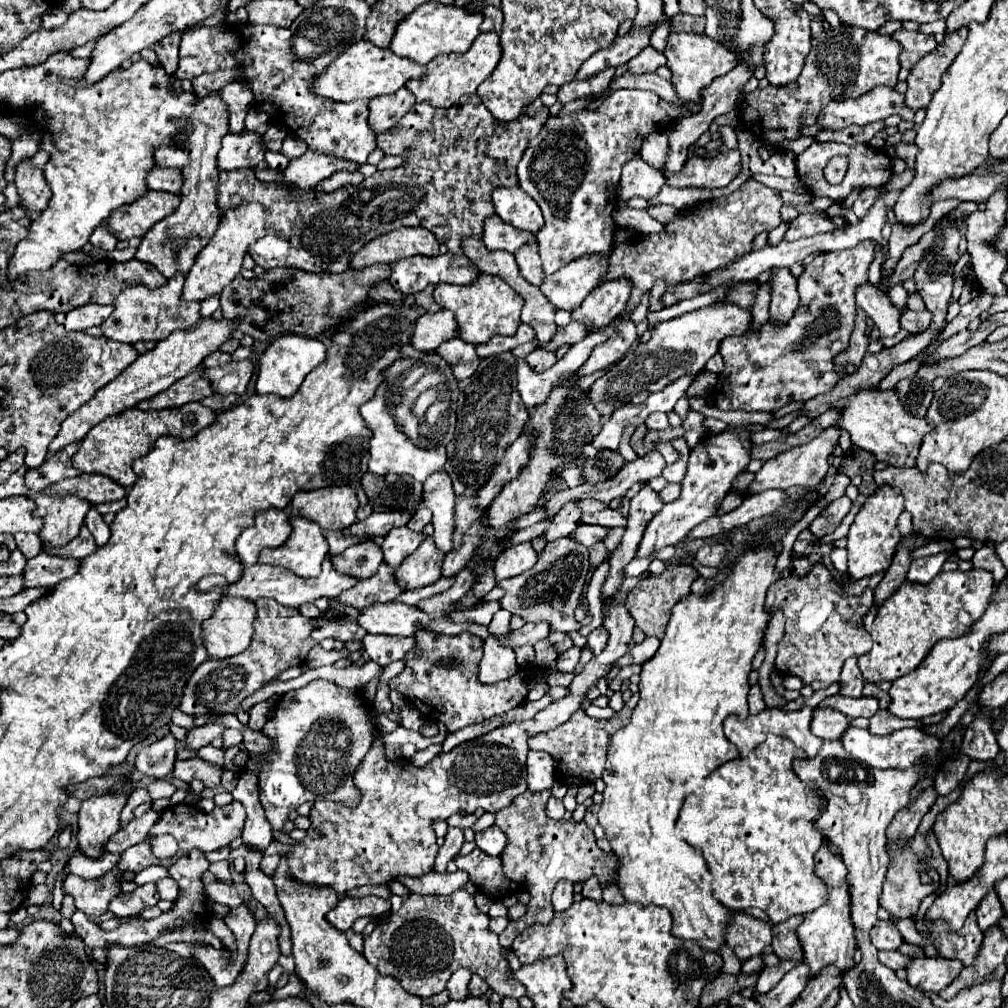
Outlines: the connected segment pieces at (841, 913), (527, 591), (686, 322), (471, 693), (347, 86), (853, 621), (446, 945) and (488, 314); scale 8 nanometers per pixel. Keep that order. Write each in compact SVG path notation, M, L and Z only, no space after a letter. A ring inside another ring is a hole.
M823 842L819 852L815 854L815 876L819 876L827 884L829 898L827 898L827 902L823 906L819 906L817 910L805 914L805 920L797 930L801 948L803 948L803 962L807 962L811 978L813 978L813 974L819 974L819 970L825 968L825 966L837 966L843 972L853 968L855 966L853 952L857 948L855 934L853 934L855 930L853 930L853 924L851 924L849 886L845 884L847 868L841 862L839 854L829 852L829 842Z
M561 538L555 542L547 542L545 550L539 554L537 564L515 576L515 578L507 578L501 580L497 586L505 588L505 598L501 600L501 606L505 610L509 610L515 616L521 616L525 622L549 622L551 630L561 630L561 632L573 632L579 630L581 624L575 620L573 610L577 608L577 600L563 602L563 592L561 586L569 586L569 584L561 584L561 580L587 580L587 568L589 568L589 550L575 542L573 538Z
M719 302L715 306L693 310L673 320L659 322L651 330L649 342L639 344L633 354L629 354L621 364L611 368L593 384L593 388L589 390L591 402L603 418L609 418L613 410L623 404L623 400L629 402L629 398L641 390L657 392L679 376L697 376L705 368L707 360L717 354L719 342L727 336L743 336L751 324L751 318L751 310L743 310L741 306L735 306L731 302Z
M423 630L421 634L415 634L415 640L415 650L419 654L415 656L415 650L411 650L405 656L405 670L391 678L389 686L399 690L407 698L407 702L413 704L427 720L435 724L445 724L447 732L455 732L495 714L513 710L515 706L519 706L519 702L527 698L527 680L531 676L529 668L521 668L515 676L501 682L479 682L479 662L483 656L483 640L479 636L473 636L469 632L457 636L437 636ZM439 660L455 660L455 664L435 666L435 662Z
M359 40L351 44L323 74L315 76L315 84L311 84L311 90L319 94L321 98L331 98L337 102L351 102L351 100L371 100L375 96L383 94L395 94L399 88L405 86L411 78L421 78L425 74L425 68L411 62L409 58L395 56L389 48L377 48L367 40Z
M815 564L803 578L781 578L767 592L767 606L785 612L787 626L785 636L779 642L775 668L781 674L793 674L813 690L821 690L839 680L841 666L851 656L861 656L871 650L871 636L857 626L857 622L869 612L873 592L869 596L851 598L845 596L841 584L831 576L825 564Z
M455 890L455 894L447 894L447 896L409 894L405 898L403 906L397 912L393 912L387 920L379 922L375 926L375 932L371 932L365 938L363 956L381 974L393 976L395 980L399 980L399 984L409 994L415 994L415 996L421 996L421 998L429 998L429 996L435 996L441 990L445 990L447 980L451 978L451 974L457 968L469 968L473 974L479 974L489 984L489 990L493 990L501 998L505 998L505 996L509 996L509 998L525 996L525 986L523 984L511 986L513 984L511 968L509 968L509 962L505 958L505 950L499 944L497 934L493 934L489 930L489 916L481 914L477 910L473 896L467 894L465 890Z
M479 274L479 278L467 286L455 284L439 284L433 290L435 302L445 310L451 310L459 322L459 334L465 342L473 346L487 342L491 336L511 336L519 326L519 314L523 308L523 298L503 282L503 278L495 278L491 274Z

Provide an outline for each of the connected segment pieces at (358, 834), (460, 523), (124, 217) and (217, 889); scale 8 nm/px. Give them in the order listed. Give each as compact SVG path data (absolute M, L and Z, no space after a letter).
M645 484L641 488L641 492L631 500L631 510L629 510L629 516L627 516L625 534L623 534L619 546L615 548L615 552L609 558L609 574L607 574L607 578L603 582L603 588L601 588L603 626L609 632L609 642L607 642L605 650L601 654L593 656L591 662L573 678L573 682L569 686L571 688L569 696L565 696L561 700L555 700L551 706L537 712L535 718L531 718L527 722L511 722L511 724L505 724L505 726L485 734L485 736L479 736L471 742L463 742L461 746L453 748L451 752L433 758L423 768L417 768L409 760L403 760L403 758L389 760L385 756L383 742L375 740L371 750L367 752L367 756L363 758L363 762L359 764L359 768L355 772L355 786L363 794L361 804L357 808L347 808L347 806L337 804L337 802L315 802L313 808L311 808L311 814L309 814L311 826L307 830L307 836L303 840L299 840L295 846L291 846L291 850L287 854L289 876L291 878L295 876L297 882L303 882L307 886L331 888L331 890L337 892L337 896L345 896L349 890L359 888L359 886L385 884L399 874L403 874L403 876L423 876L423 874L433 870L433 862L435 862L435 856L437 856L437 844L435 844L435 832L433 832L433 822L435 820L447 820L451 814L459 814L459 812L473 814L479 806L483 806L483 810L487 810L487 812L497 812L501 808L507 808L513 802L513 798L523 794L527 790L527 782L525 782L525 776L527 776L525 760L527 760L527 752L529 752L527 740L531 736L539 734L539 732L547 732L547 730L557 728L559 724L567 722L571 718L571 714L575 710L579 710L581 702L585 700L585 692L591 686L595 686L597 678L605 676L611 670L613 662L619 660L621 656L625 656L635 646L633 636L631 636L635 624L633 624L633 618L631 618L627 606L625 604L611 606L611 604L605 604L605 602L609 602L613 598L613 594L619 590L621 582L625 580L623 578L623 566L627 566L627 562L631 562L635 558L635 548L639 548L639 538L643 536L643 530L645 530L647 522L661 508L663 508L663 502L657 496L657 492L651 490L649 484Z
M455 498L455 530L453 530L453 550L463 544L463 536L473 526L475 520L479 520L479 510L471 510L471 502L467 498Z
M147 190L147 194L139 198L139 202L131 202L115 210L115 214L107 218L105 226L119 240L143 238L155 222L173 214L177 206L179 206L179 196Z
M213 882L213 884L205 884L203 886L203 894L213 900L213 902L219 902L219 904L225 904L229 908L235 908L239 906L243 900L239 898L235 886L227 886L227 884L221 884L221 882Z

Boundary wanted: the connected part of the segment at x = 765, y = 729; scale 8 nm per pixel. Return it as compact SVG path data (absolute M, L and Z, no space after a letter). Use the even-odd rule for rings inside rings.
M803 706L801 710L797 712L787 712L787 710L779 710L779 708L765 708L763 712L759 712L757 716L747 716L747 718L739 718L735 714L731 714L727 720L725 720L725 736L737 746L739 754L745 756L749 754L753 748L757 748L761 742L765 742L767 734L777 734L777 736L783 736L783 738L789 738L795 746L803 748L809 758L813 758L817 754L817 750L821 748L823 740L813 736L811 730L809 730L809 724L811 724L811 716L813 716L813 708L809 706Z

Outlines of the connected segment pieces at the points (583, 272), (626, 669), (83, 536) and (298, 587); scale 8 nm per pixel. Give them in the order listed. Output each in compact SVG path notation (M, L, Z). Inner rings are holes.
M583 256L569 262L559 272L545 276L539 290L555 308L571 312L595 286L599 286L599 282L603 282L607 262L607 256Z
M627 665L620 668L618 675L610 682L615 682L615 690L619 691L623 680L631 678L633 675L639 675L641 672L641 666L639 665Z
M83 526L81 528L81 534L77 536L77 538L73 538L67 546L63 546L63 548L55 548L55 550L47 550L49 554L53 554L53 556L63 556L63 558L85 558L85 556L89 556L91 552L95 552L97 550L97 544L95 544L95 540L91 538L91 532L87 530L87 526Z
M327 558L327 560L323 562L323 566L321 566L321 574L315 576L315 578L299 578L299 576L291 574L289 570L283 570L283 568L277 568L277 566L253 564L253 566L245 568L243 574L241 574L241 578L239 578L237 582L233 582L233 584L227 584L223 576L211 574L211 576L205 576L205 578L197 584L197 590L199 590L199 592L207 592L207 590L211 590L211 588L217 586L217 588L221 588L223 596L245 598L245 600L251 600L251 602L255 602L255 600L259 600L259 598L271 598L271 600L279 602L279 604L285 606L285 608L295 608L295 610L299 610L299 606L305 604L305 602L313 602L313 600L317 600L317 598L321 598L321 596L325 596L325 598L335 598L335 596L339 596L343 590L353 588L355 584L357 584L355 578L339 574L339 572L331 566L331 558Z

